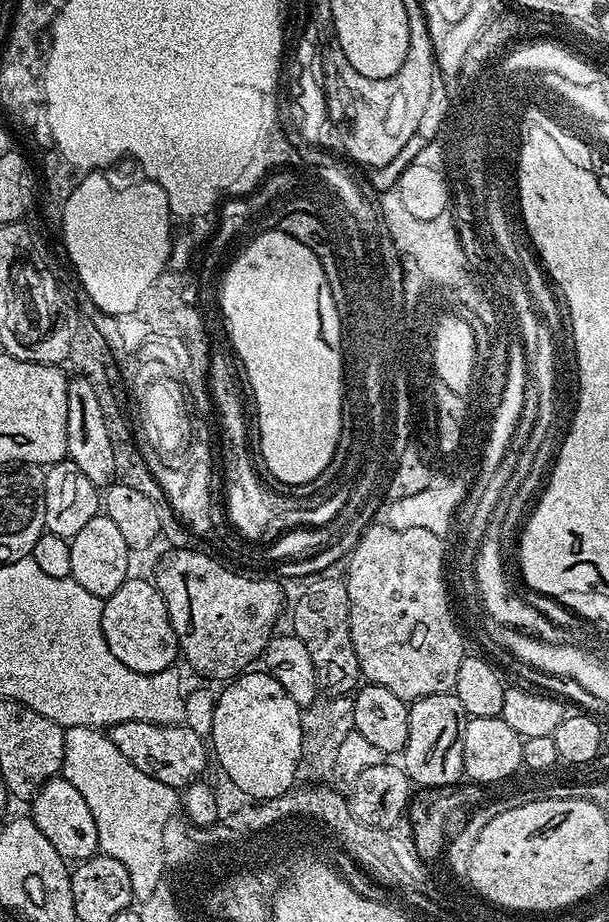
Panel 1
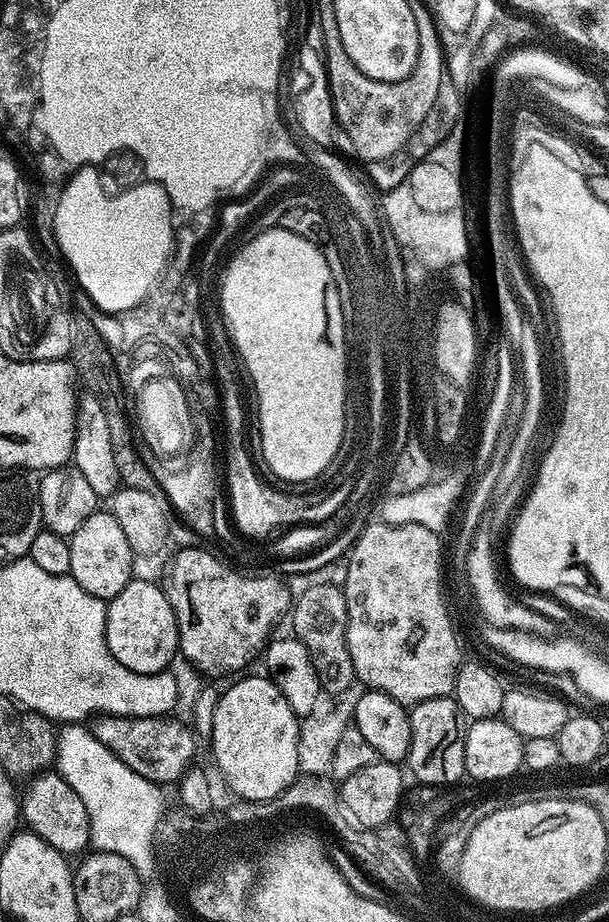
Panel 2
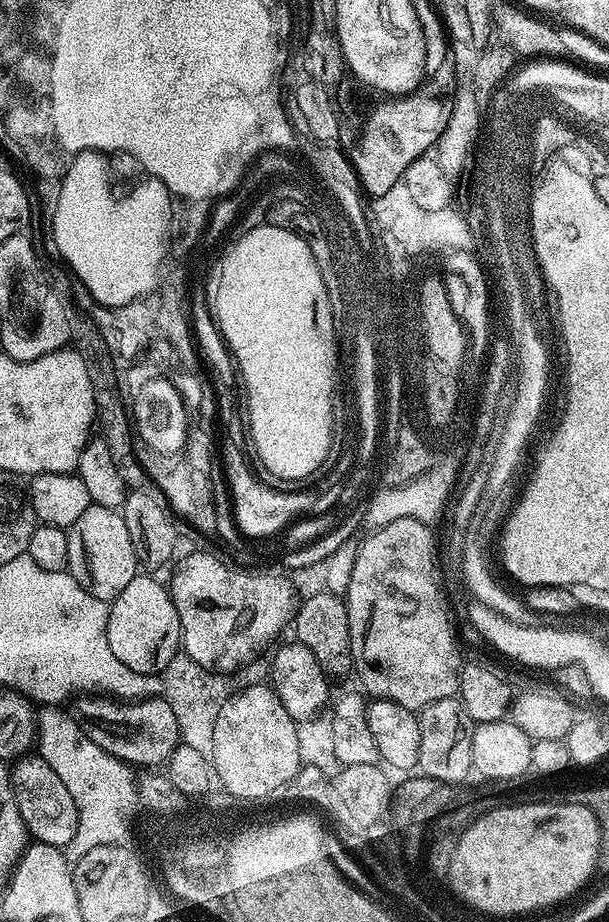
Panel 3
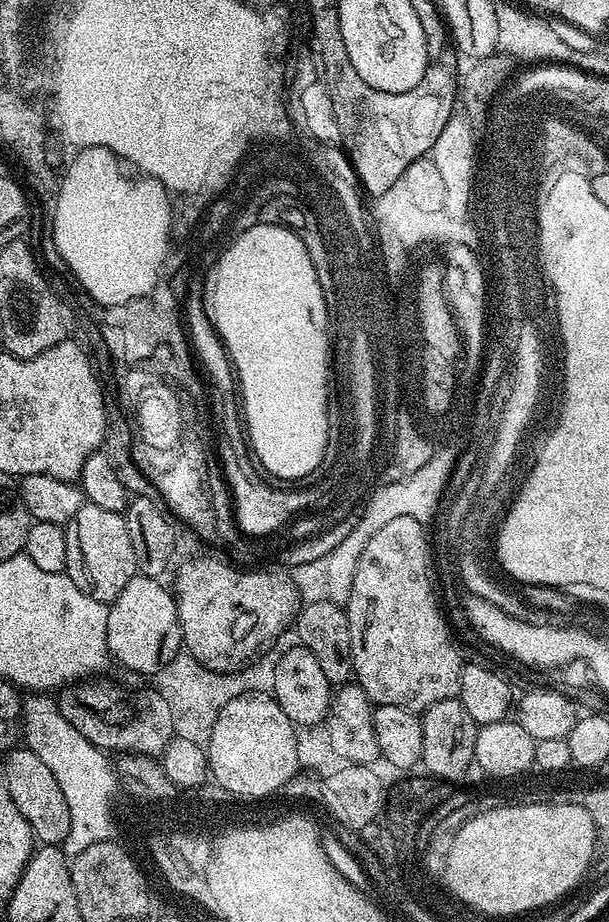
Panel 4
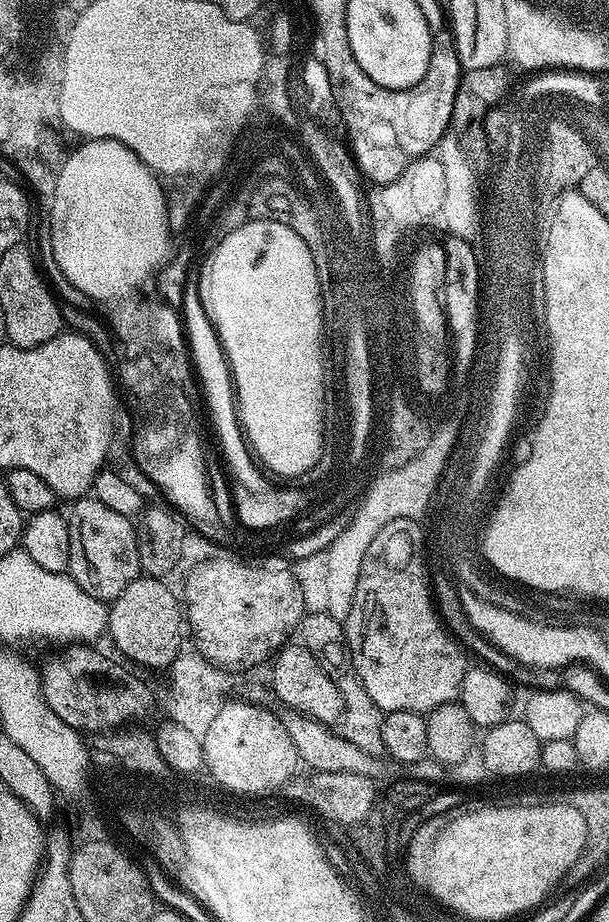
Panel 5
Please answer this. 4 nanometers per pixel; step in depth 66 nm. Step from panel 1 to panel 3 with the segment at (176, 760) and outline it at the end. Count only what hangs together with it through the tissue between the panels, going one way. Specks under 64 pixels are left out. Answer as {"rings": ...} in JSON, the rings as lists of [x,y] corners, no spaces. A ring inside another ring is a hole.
{"rings":[[[89,695],[75,701],[74,715],[80,721],[80,729],[94,742],[102,746],[114,758],[126,763],[136,763],[141,770],[167,765],[176,748],[182,742],[178,730],[178,718],[170,710],[168,701],[153,698],[147,701],[117,702],[112,698]]]}

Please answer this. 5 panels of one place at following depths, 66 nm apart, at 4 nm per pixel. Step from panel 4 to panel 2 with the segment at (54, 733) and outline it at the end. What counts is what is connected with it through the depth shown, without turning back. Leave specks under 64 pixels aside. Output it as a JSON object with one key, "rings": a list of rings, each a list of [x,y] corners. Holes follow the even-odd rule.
{"rings":[[[64,722],[56,732],[55,771],[82,798],[90,822],[90,844],[95,851],[118,854],[126,858],[133,866],[148,864],[148,840],[153,836],[152,824],[155,824],[162,797],[158,797],[155,788],[148,787],[148,780],[137,772],[128,772],[122,762],[98,738],[94,738],[91,727],[80,722]]]}

